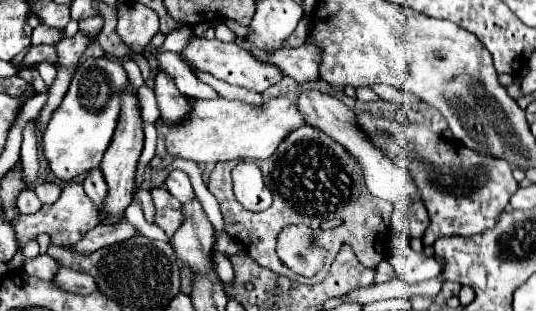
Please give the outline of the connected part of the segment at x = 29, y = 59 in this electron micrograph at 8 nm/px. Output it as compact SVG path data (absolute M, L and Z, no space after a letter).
M31 46L29 52L25 54L25 59L18 66L22 68L37 64L37 62L49 62L49 64L57 66L57 50L55 50L55 46Z

